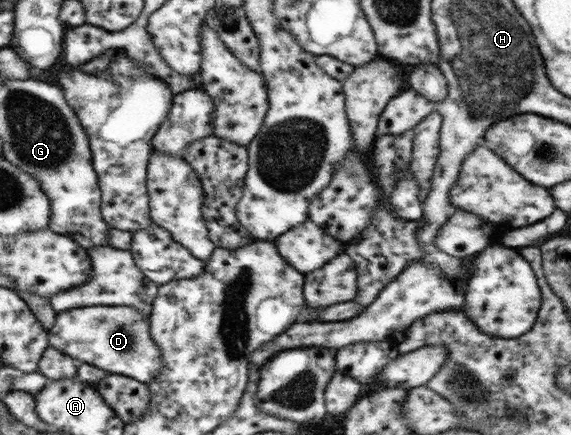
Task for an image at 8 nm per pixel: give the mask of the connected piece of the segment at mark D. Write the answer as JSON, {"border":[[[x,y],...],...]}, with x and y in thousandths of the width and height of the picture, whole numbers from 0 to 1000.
{"border":[[[222,701],[154,703],[128,708],[100,720],[93,749],[84,759],[86,793],[128,821],[137,834],[152,834],[177,846],[189,857],[210,860],[249,880],[264,878],[282,860],[282,802],[264,775],[263,736],[243,710]]]}

